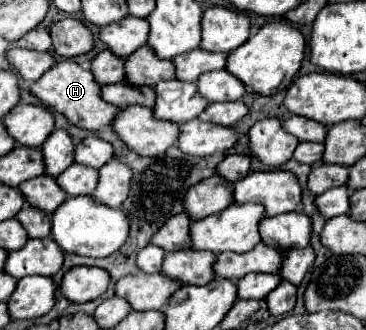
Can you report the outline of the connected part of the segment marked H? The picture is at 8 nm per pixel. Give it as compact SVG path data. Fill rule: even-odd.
M73 60L57 62L49 72L45 72L43 78L39 78L31 92L49 108L65 114L71 124L85 128L85 130L101 130L109 126L121 108L115 108L113 104L107 104L101 100L101 84L95 80L91 70L83 70Z

